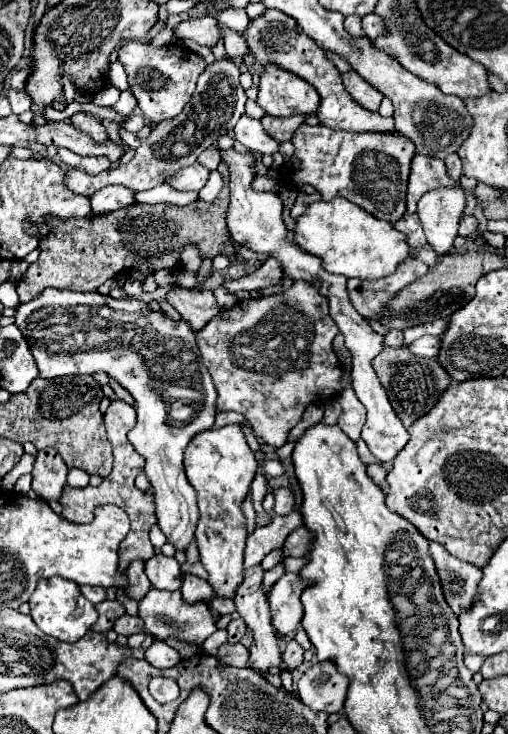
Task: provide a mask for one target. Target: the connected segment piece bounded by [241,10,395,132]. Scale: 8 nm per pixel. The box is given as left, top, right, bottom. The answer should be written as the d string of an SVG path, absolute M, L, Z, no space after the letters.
M265 10L261 16L253 18L253 22L247 26L247 30L241 34L247 40L249 54L253 56L253 70L255 74L263 76L267 64L275 64L287 72L293 72L295 76L307 80L313 84L323 100L323 106L317 110L317 118L321 124L333 128L333 130L347 130L347 132L395 132L393 118L383 118L379 112L369 112L361 108L353 98L345 92L341 74L335 68L335 64L325 56L325 50L309 38L297 22L293 22L291 16L279 12L279 10Z

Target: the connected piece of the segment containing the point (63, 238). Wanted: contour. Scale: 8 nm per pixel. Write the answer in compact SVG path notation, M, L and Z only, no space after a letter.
M227 184L223 186L219 198L215 200L215 204L207 204L207 202L193 202L187 206L171 206L171 204L135 204L135 206L127 206L127 208L119 208L111 214L91 214L85 218L47 218L47 226L51 228L49 232L49 244L43 244L43 252L39 256L39 260L35 264L31 264L27 268L27 272L23 274L23 278L17 284L17 292L21 302L29 302L35 300L45 288L67 288L67 290L77 290L77 292L93 292L97 290L105 280L115 278L115 276L123 276L129 272L129 268L139 262L139 260L147 260L151 262L151 266L155 270L161 268L177 268L177 260L179 260L179 250L187 244L187 242L195 242L199 246L201 256L207 258L215 258L219 254L219 250L223 250L231 262L239 262L241 258L235 256L235 250L231 246L229 240L229 232L225 228L225 210L229 206L229 188Z

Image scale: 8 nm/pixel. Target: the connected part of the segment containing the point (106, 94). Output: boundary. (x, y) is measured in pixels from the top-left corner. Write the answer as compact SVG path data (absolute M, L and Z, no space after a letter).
M107 86L105 90L101 90L101 92L93 98L93 104L97 104L97 106L113 106L113 104L119 100L119 96L121 96L121 92L119 92L117 88Z

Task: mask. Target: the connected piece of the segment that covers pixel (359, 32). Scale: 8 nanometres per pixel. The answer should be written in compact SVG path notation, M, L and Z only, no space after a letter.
M348 16L345 18L344 27L353 37L362 37L366 36L363 31L361 18L358 16Z

